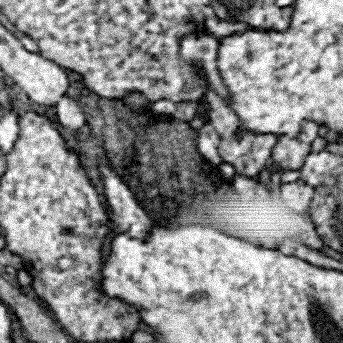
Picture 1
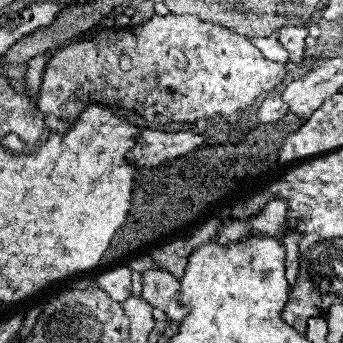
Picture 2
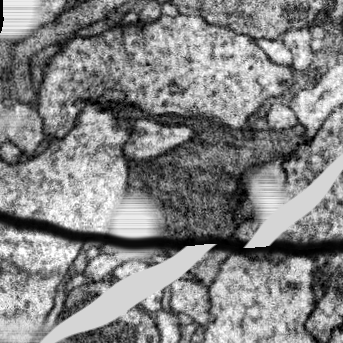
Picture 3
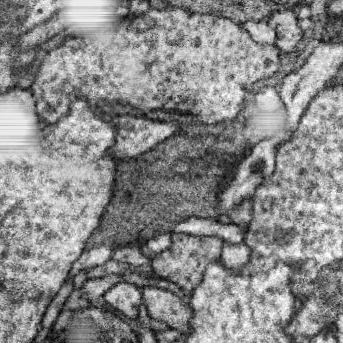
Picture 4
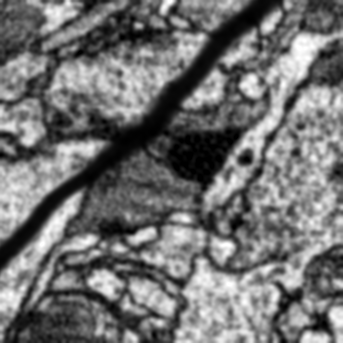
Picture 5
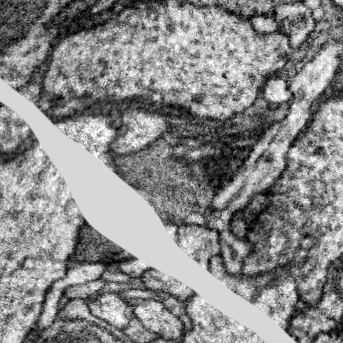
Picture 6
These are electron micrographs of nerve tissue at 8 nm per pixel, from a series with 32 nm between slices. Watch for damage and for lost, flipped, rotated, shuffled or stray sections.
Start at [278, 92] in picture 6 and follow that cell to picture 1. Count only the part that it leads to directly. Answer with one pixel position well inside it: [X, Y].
[68, 112]

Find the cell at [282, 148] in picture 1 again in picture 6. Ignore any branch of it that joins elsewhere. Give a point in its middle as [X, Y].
[156, 317]

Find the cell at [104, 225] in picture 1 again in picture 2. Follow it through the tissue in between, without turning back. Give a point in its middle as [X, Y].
[177, 68]

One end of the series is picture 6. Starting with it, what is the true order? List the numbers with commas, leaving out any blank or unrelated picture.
6, 5, 4, 3, 2, 1

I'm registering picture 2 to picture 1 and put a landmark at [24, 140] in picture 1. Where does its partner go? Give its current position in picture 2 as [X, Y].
[257, 61]

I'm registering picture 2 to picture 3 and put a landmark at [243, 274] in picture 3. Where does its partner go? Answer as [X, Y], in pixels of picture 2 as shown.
[214, 266]

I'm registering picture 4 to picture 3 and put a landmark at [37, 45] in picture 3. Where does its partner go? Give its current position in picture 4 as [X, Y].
[30, 41]

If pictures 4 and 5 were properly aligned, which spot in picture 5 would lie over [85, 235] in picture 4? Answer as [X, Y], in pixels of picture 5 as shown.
[69, 220]

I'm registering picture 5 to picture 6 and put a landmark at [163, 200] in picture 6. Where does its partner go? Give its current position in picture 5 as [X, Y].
[136, 202]

